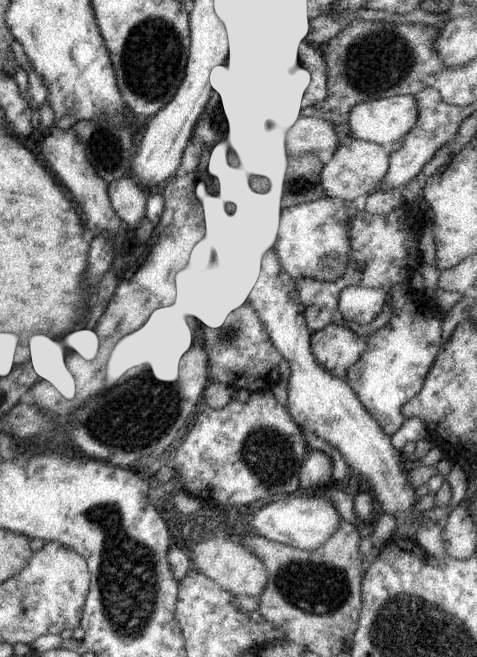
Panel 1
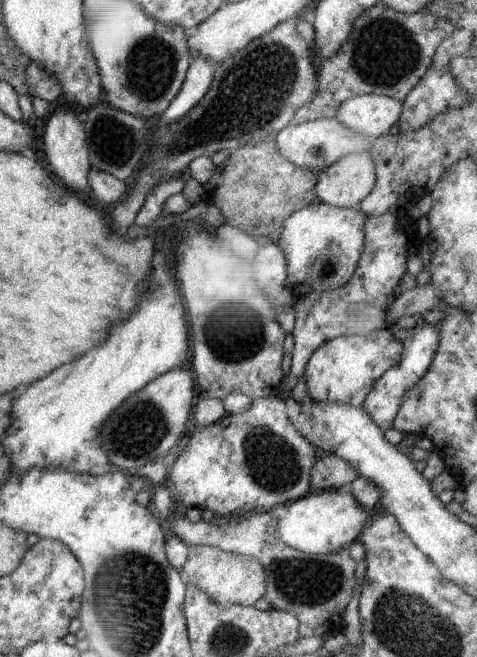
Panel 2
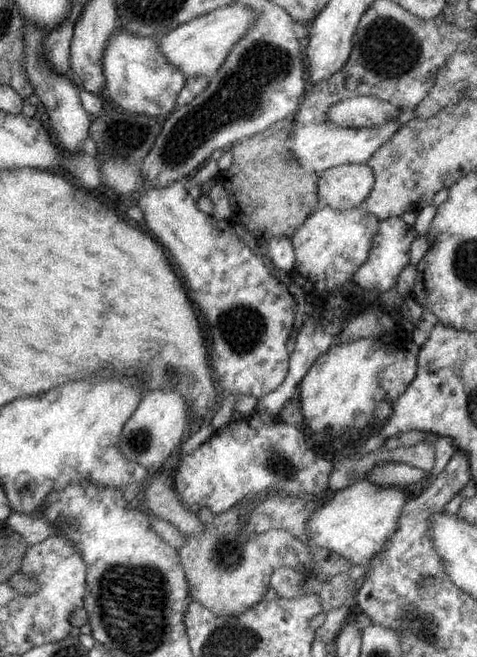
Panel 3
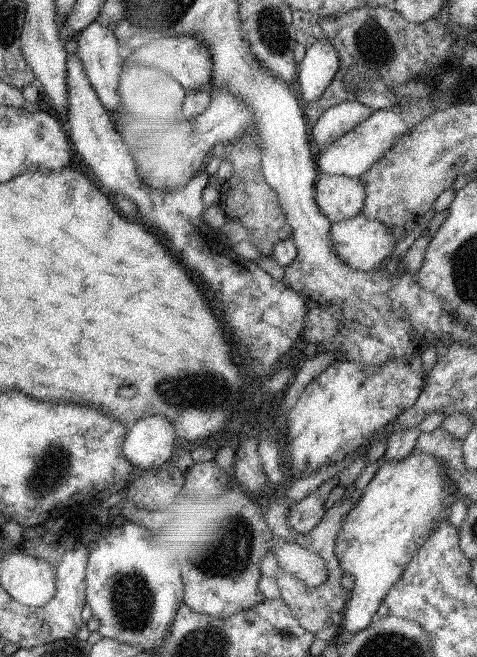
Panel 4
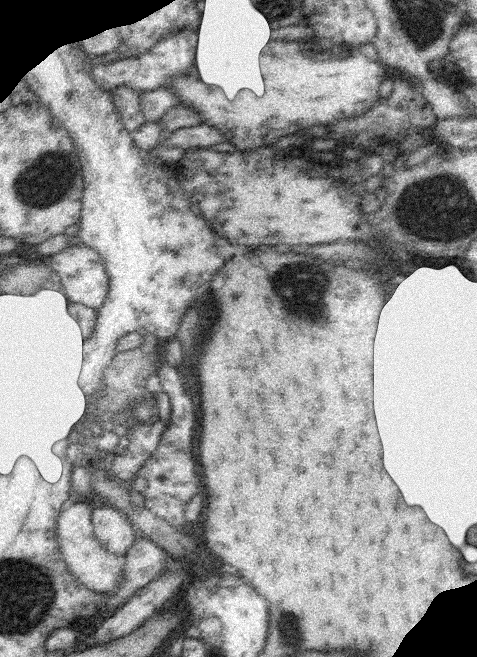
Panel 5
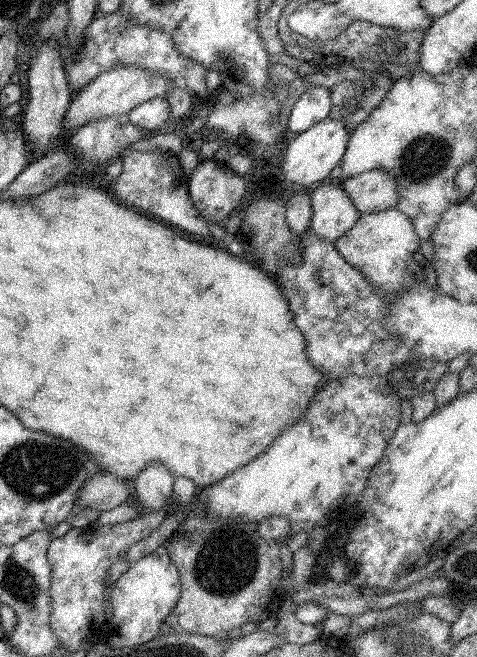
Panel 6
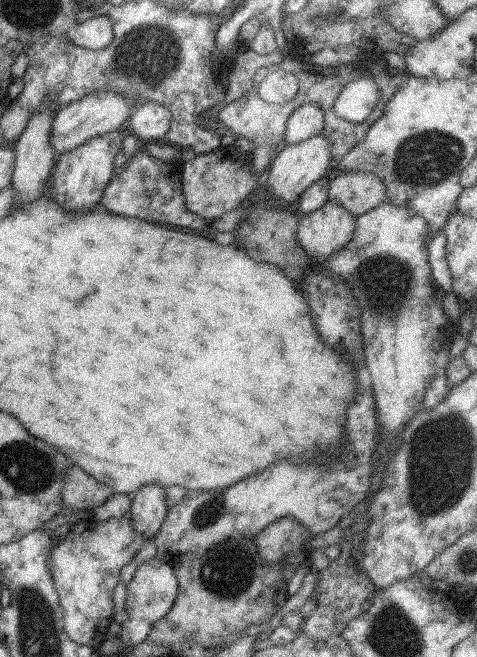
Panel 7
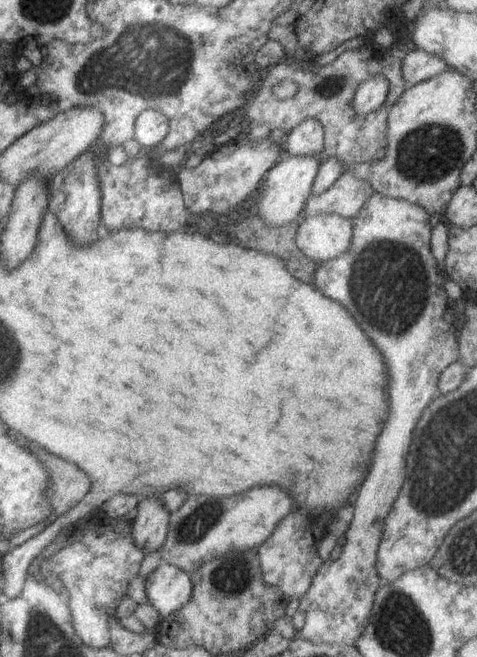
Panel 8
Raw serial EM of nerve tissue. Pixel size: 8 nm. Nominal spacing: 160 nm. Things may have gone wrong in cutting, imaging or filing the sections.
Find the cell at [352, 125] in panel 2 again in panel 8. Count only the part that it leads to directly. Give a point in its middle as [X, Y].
[288, 186]

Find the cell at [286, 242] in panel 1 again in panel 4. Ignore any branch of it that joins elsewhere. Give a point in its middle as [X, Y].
[363, 244]

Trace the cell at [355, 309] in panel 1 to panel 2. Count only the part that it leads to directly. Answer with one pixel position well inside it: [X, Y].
[420, 340]

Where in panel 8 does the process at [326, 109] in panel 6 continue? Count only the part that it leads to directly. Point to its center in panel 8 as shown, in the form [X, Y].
[307, 139]

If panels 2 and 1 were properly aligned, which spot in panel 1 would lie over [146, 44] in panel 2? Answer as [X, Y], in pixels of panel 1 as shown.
[150, 38]

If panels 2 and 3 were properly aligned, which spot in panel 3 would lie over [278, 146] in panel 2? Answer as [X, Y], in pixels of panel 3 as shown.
[280, 145]

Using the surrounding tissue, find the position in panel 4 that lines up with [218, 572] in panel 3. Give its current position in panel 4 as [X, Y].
[212, 566]

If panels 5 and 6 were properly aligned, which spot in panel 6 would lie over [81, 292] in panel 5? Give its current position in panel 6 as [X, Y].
[361, 229]

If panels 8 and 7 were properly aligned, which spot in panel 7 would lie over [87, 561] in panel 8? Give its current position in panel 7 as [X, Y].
[85, 563]

